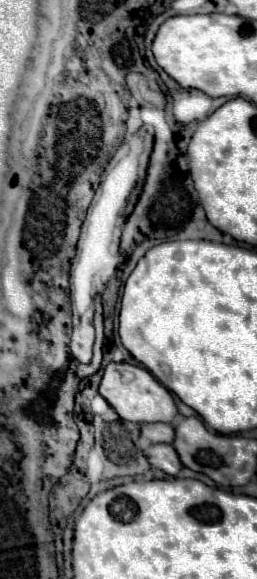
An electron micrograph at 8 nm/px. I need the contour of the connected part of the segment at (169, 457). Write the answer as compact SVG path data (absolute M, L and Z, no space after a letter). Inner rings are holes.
M149 445L143 449L143 455L147 457L147 461L151 463L151 467L161 469L167 475L177 475L179 469L183 467L179 463L179 457L175 455L175 449L171 445Z

